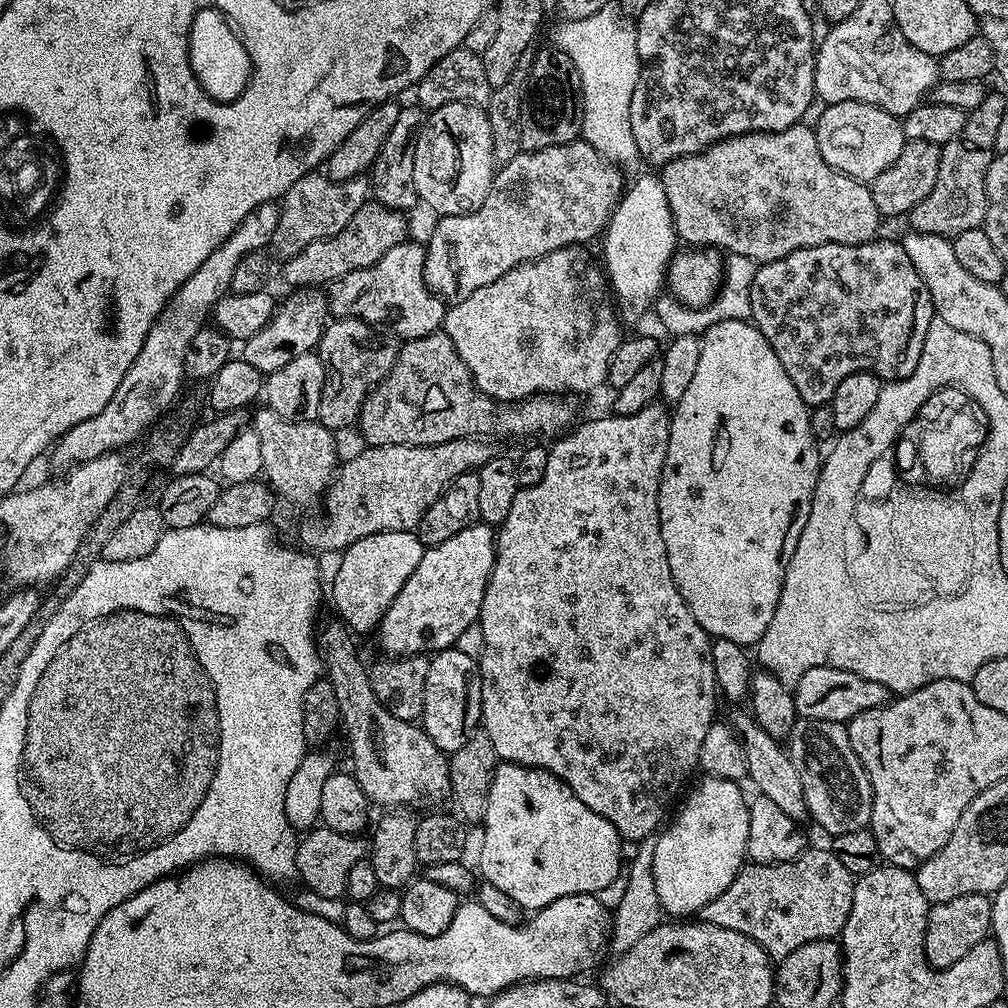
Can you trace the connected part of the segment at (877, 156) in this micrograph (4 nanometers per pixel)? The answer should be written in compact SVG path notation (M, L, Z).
M853 100L830 104L823 110L825 112L814 123L814 131L818 150L822 150L822 158L826 158L834 171L871 182L890 167L898 154L902 154L902 146L906 143L903 123L886 110Z

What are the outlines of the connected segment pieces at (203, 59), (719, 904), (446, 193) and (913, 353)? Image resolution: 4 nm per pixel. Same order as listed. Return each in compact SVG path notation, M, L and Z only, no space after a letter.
M215 6L199 7L188 35L188 61L196 81L212 100L228 103L237 100L252 76L252 56L238 39L227 16Z
M809 847L798 858L794 858L790 862L782 862L781 864L753 864L741 868L740 873L734 878L734 882L730 882L730 886L726 886L726 890L722 894L718 894L718 898L714 898L714 902L710 902L704 908L701 908L698 916L701 921L713 923L714 926L726 927L730 930L738 931L743 935L753 939L768 952L773 961L779 962L785 960L790 954L794 954L794 950L798 950L798 946L806 946L806 942L814 942L815 940L830 940L839 937L843 933L846 926L846 918L850 914L850 906L854 902L854 886L856 880L854 874L850 870L846 870L846 866L842 866L842 862L838 862L838 858L827 847L812 848Z
M464 100L443 104L427 113L418 142L414 146L414 190L417 197L428 208L436 211L437 217L467 216L478 210L490 194L494 175L494 141L490 139L490 122L488 113L479 104L467 104Z
M877 238L865 244L823 244L810 246L802 250L794 250L794 254L786 254L786 258L769 260L761 263L756 270L753 285L750 286L750 306L752 307L751 323L774 346L774 354L778 354L778 362L782 362L786 374L790 374L790 382L798 386L798 394L802 394L804 403L809 406L827 405L831 401L834 390L838 390L838 382L850 374L873 372L881 381L901 380L914 374L914 366L918 366L918 358L922 358L922 342L926 342L926 330L930 330L930 322L934 318L930 290L926 290L926 282L914 270L914 262L910 262L910 254L906 254L903 243L899 239L883 240Z

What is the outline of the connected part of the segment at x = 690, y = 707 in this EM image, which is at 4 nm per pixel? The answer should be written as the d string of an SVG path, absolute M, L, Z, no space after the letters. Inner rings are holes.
M657 402L647 404L638 410L638 414L607 415L588 420L585 424L577 423L553 443L556 445L548 448L542 479L534 486L520 489L514 498L514 506L510 506L510 514L506 514L496 532L496 557L478 621L482 626L484 643L484 652L478 657L482 678L480 718L482 729L490 736L491 745L501 761L552 772L566 782L566 786L570 786L570 790L574 790L574 794L578 794L594 814L602 814L602 818L618 830L621 838L641 842L649 839L665 823L676 791L683 786L692 767L695 769L699 765L706 730L710 730L717 719L718 689L712 661L713 637L696 621L694 614L690 614L690 606L686 606L682 594L678 594L678 586L674 586L674 574L670 574L670 562L666 558L666 542L662 542L658 486L662 466L666 462L666 446L670 442L672 417L669 409Z

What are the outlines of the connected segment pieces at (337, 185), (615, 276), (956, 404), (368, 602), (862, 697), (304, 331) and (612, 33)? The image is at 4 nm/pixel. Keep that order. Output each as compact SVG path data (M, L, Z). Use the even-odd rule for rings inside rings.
M313 174L298 178L294 186L279 201L280 217L278 226L272 235L271 251L277 257L287 258L306 250L310 242L330 238L358 214L362 205L369 203L370 184L364 176L355 176L349 180L331 180L326 174Z
M659 175L640 176L636 181L625 187L616 207L612 209L612 216L608 219L608 226L602 233L604 240L604 260L602 267L608 277L608 283L614 293L615 303L622 313L623 319L636 320L644 311L648 312L653 303L661 295L660 287L664 284L664 275L668 272L668 284L671 295L675 296L690 308L701 308L715 299L725 276L725 257L711 246L688 246L672 260L668 268L668 259L676 252L678 237L674 218L670 210L670 202L666 202L666 190L662 186Z
M939 388L921 406L919 424L920 437L916 440L916 452L928 475L927 483L932 486L955 486L961 483L976 461L977 452L988 439L986 410L982 410L982 406L978 406L978 402L974 402L974 398L970 398L970 394L966 394L961 388Z
M384 531L352 543L341 553L332 580L332 600L339 619L353 633L375 631L390 602L418 568L424 549L415 531Z
M814 666L798 678L792 694L797 717L822 722L838 722L847 725L849 720L866 710L874 710L888 703L890 693L886 686L878 682L870 682L850 670L831 668L830 666Z
M300 286L288 296L288 301L281 303L266 326L258 330L249 340L243 341L242 359L250 362L254 370L262 374L282 370L286 362L298 358L298 354L306 354L313 351L320 343L320 335L326 327L326 313L328 312L328 297L319 287Z
M609 6L590 14L590 18L561 19L554 40L555 47L561 48L578 70L580 93L584 96L582 139L605 160L620 166L641 159L634 130L630 130L630 98L634 86L638 86L640 59L635 27L623 18L615 7Z

